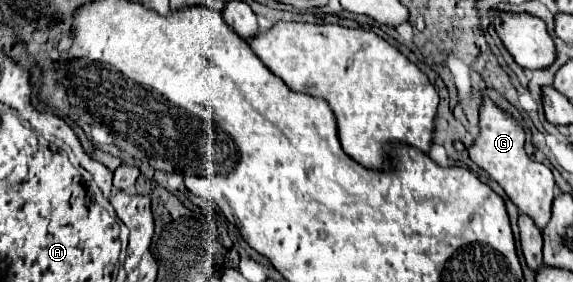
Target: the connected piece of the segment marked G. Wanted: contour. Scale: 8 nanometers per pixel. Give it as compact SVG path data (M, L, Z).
M483 96L479 108L479 136L473 140L473 146L467 150L469 158L485 170L513 200L521 214L527 214L535 220L537 228L545 228L551 220L551 204L555 196L555 178L553 172L539 162L533 162L525 152L525 130L523 126L505 110L501 110L491 98Z

